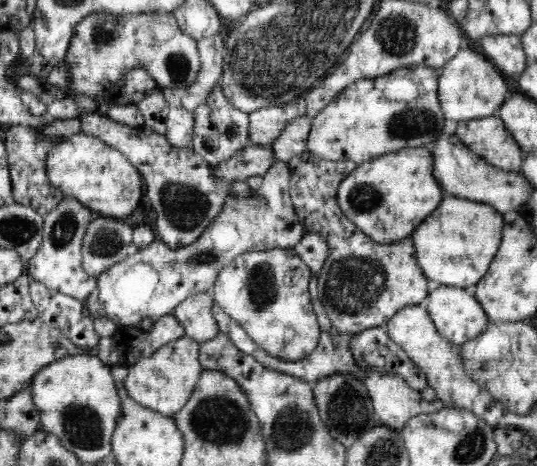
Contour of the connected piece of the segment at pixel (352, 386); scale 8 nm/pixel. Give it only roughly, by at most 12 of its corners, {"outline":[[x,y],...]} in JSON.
{"outline":[[351,373],[314,383],[312,397],[333,440],[351,448],[379,425]]}

